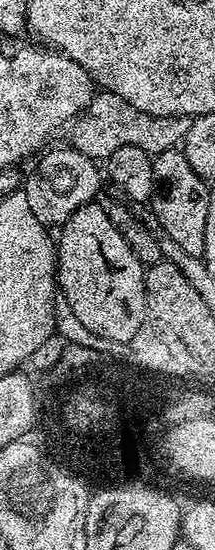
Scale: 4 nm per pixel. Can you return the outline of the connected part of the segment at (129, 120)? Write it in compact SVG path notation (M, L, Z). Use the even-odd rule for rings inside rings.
M100 90L83 114L70 124L69 143L82 155L96 161L106 161L114 151L125 145L137 145L137 149L145 149L154 157L163 151L176 150L190 128L188 116L153 117L149 113L141 113L141 109L133 109L129 101L121 101L121 97L111 91Z

